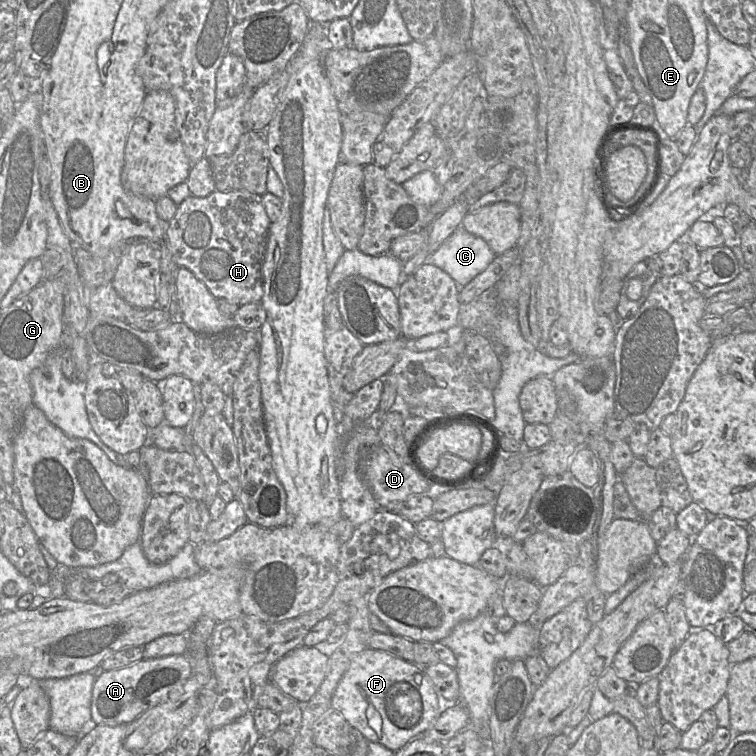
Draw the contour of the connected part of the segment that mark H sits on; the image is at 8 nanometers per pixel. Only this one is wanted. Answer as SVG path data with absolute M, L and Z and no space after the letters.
M215 190L203 198L190 195L184 199L167 224L164 241L174 263L191 271L216 299L226 299L230 303L242 306L260 302L264 294L262 264L270 224L262 203L262 195L246 190Z

